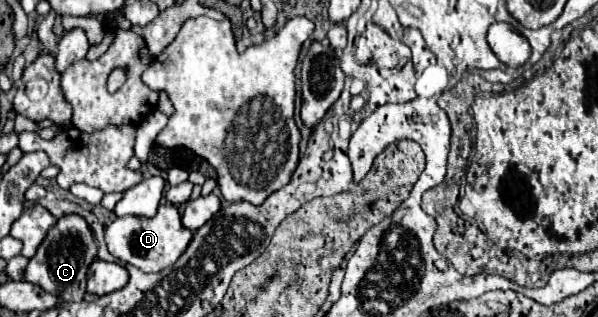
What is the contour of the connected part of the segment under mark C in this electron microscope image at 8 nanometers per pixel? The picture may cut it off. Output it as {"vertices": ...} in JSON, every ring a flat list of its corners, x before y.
{"vertices":[[66,215,58,219,52,231,48,231,44,243,38,247,36,257,30,259,24,271,24,281,42,287,60,301,82,301,86,293,86,271,94,259,96,247,92,243,92,231,88,223,78,215]]}

